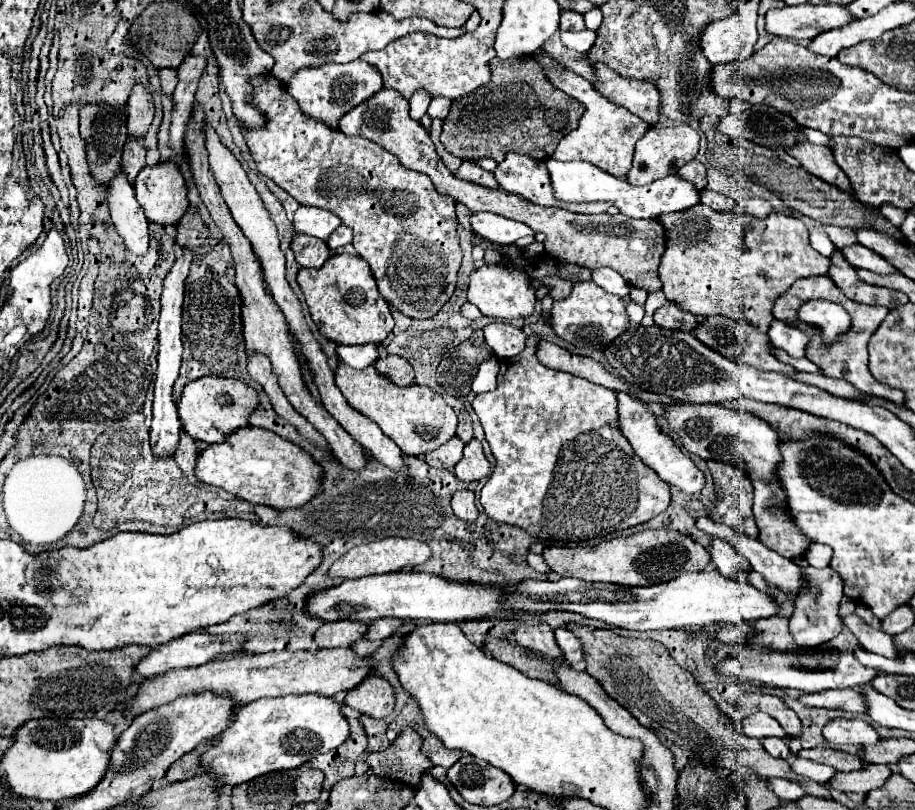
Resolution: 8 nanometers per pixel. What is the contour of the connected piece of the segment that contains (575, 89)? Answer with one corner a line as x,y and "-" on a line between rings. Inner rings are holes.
556,64
554,68
544,68
544,74
558,90
564,90
568,96
576,98
578,102
582,102
586,106
586,112
582,114
578,128
572,130
570,134
566,134
558,142
552,158
554,160
586,160
586,162
592,162
598,168
606,170
608,174
626,176
626,172
632,164
634,144
640,140
640,136
644,136
644,132
648,128
644,128
644,124
636,124
636,120
632,120
632,116
628,116
628,112
624,112
622,108
616,108
616,104
606,104
604,98
598,96
598,92
592,88
592,84
588,80
584,80
582,76
578,76
576,72
572,72
568,66
-
628,124
636,124
636,128
632,128
632,132
624,132
624,128
628,128

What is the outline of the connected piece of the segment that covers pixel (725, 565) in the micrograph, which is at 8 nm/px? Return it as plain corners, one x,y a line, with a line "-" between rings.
712,538
710,544
710,556
712,556
712,564
714,568
724,576
724,578
734,578
738,570
742,568
750,568
748,560
744,560
744,556
740,556
740,552
736,552
736,548
724,540
724,538

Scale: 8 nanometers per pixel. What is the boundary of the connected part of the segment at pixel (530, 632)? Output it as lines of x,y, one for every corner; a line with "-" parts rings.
540,624
540,626
532,626
532,628
526,628
526,626
520,626
514,634
514,640
528,648
528,650
536,650
540,652
544,658
552,658
552,660
558,660
558,662
564,662
564,654
560,650
560,646
556,644
556,636
554,636
554,630
546,624

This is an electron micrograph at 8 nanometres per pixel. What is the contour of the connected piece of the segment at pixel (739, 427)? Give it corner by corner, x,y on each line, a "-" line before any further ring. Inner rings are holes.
676,404
666,410
666,420
670,430
680,436
682,446
700,456
702,460
720,460
724,464
736,466
754,486
754,518
760,530
760,542
766,548
772,548
780,556
794,560
806,554
806,548
812,544
804,532
794,524
786,494
782,490
776,468
782,460
780,456
780,434
770,424
764,424
760,418
748,412
736,412
724,408
722,404

